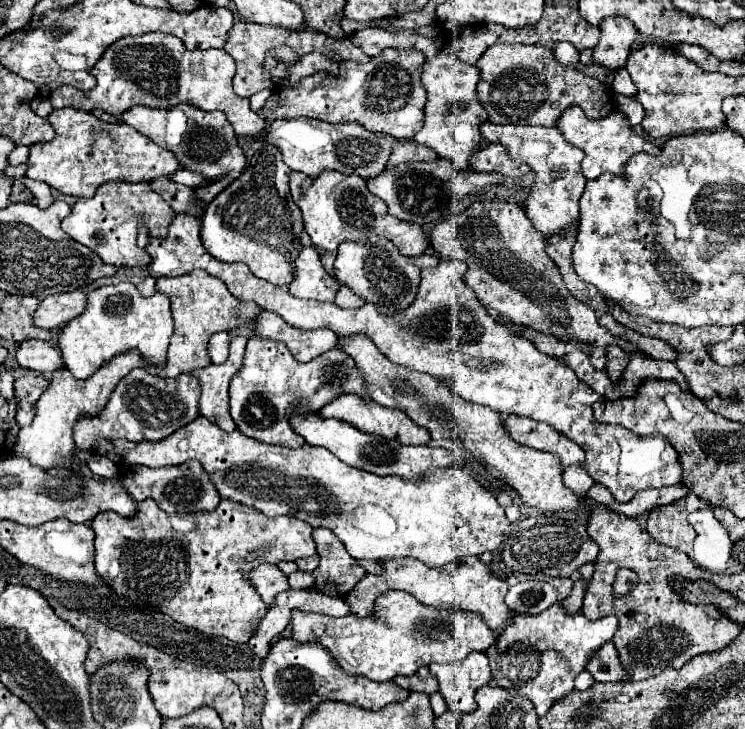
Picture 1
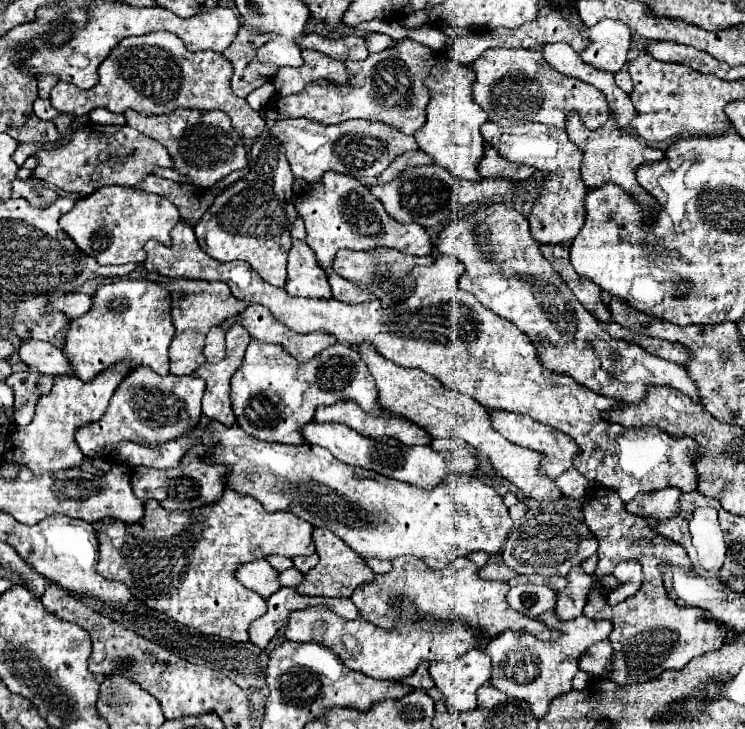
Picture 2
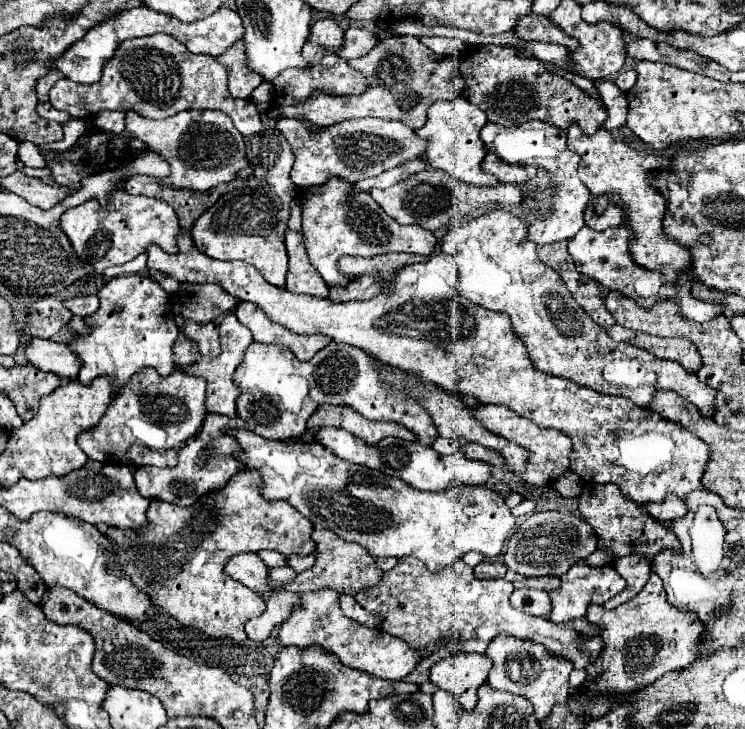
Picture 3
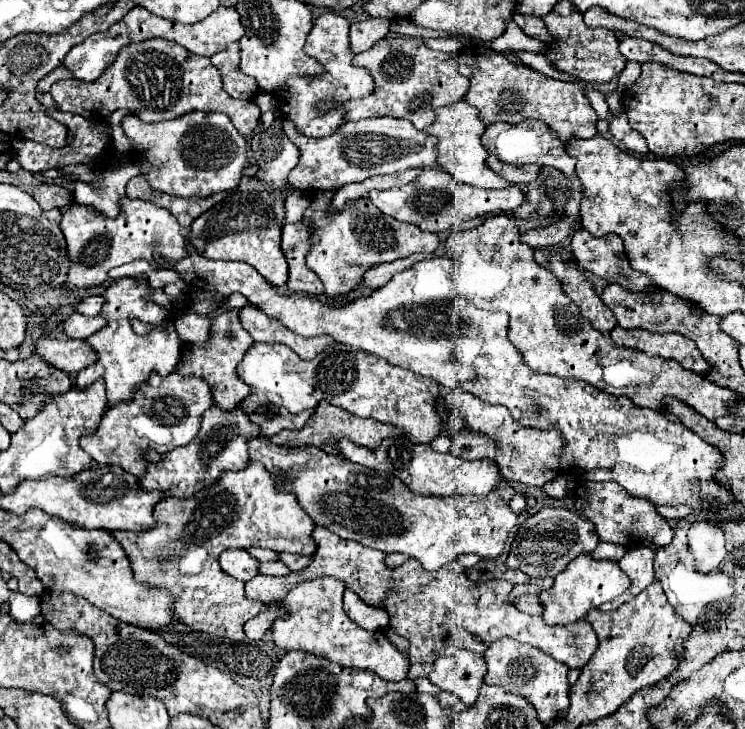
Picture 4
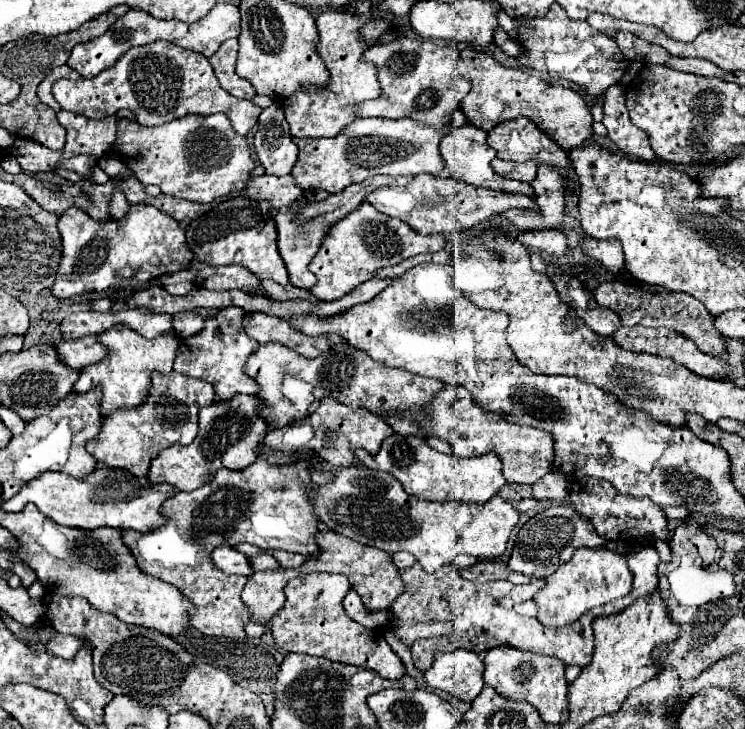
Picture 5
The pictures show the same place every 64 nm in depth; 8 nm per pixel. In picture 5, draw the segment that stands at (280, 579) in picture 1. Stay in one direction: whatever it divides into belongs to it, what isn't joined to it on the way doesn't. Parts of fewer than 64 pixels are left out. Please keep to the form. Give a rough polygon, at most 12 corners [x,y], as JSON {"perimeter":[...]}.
{"perimeter":[[230,546],[216,548],[212,560],[226,574],[250,576],[248,556]]}

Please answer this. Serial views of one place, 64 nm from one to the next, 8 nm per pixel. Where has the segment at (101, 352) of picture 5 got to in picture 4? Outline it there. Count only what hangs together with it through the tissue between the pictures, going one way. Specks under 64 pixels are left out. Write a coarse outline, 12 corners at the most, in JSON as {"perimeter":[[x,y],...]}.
{"perimeter":[[42,336],[36,356],[66,374],[96,360],[84,340]]}

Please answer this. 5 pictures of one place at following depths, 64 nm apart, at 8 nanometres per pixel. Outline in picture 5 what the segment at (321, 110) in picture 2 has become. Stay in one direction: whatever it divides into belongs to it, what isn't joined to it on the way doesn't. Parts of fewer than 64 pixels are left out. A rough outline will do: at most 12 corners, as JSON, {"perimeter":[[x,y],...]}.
{"perimeter":[[400,36],[374,44],[382,94],[358,118],[444,126],[470,90],[458,50]]}

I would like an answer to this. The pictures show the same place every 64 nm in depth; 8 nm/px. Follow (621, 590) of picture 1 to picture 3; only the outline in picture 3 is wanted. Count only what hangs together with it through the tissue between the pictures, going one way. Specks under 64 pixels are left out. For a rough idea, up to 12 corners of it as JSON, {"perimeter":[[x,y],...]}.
{"perimeter":[[640,554],[614,562],[626,588],[604,608],[614,608],[638,594],[648,582],[650,564]]}

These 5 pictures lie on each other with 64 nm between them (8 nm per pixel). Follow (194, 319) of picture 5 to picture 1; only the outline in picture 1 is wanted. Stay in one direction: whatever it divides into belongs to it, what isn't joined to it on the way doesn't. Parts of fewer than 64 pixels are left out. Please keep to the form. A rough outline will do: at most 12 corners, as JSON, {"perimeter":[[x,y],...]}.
{"perimeter":[[226,332],[210,338],[208,352],[212,364],[228,360]]}

